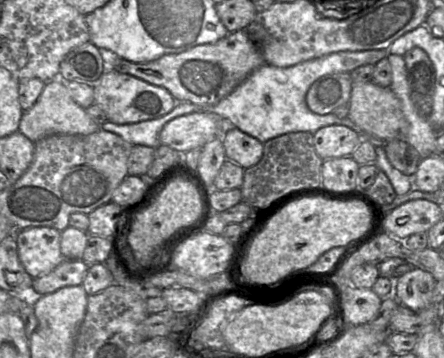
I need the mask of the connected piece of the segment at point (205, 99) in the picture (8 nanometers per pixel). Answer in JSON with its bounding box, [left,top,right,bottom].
[107,29,264,107]

